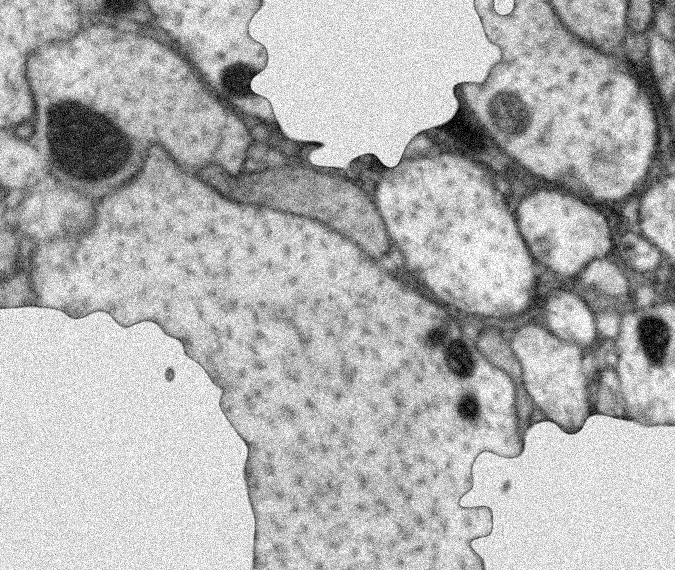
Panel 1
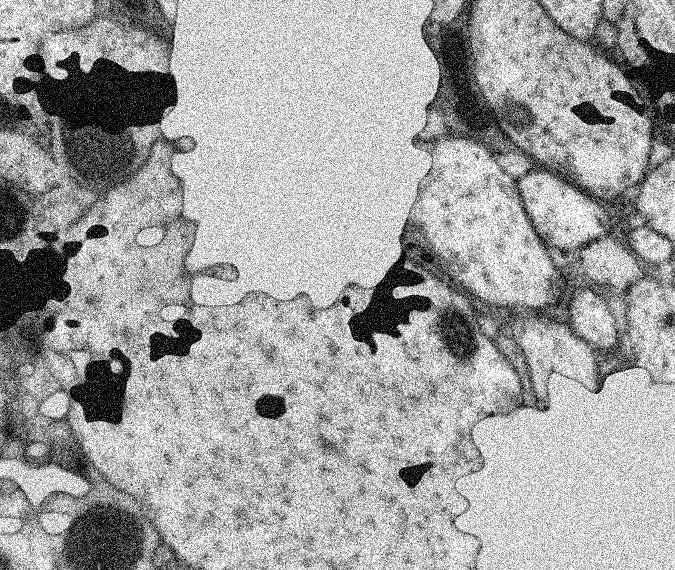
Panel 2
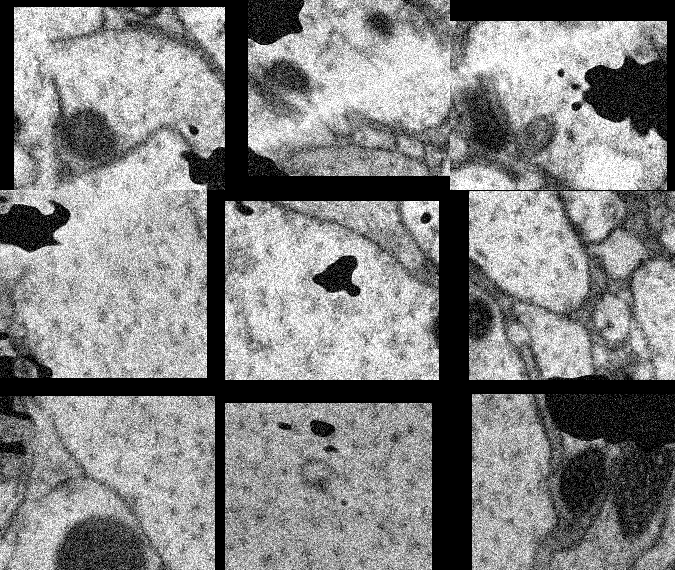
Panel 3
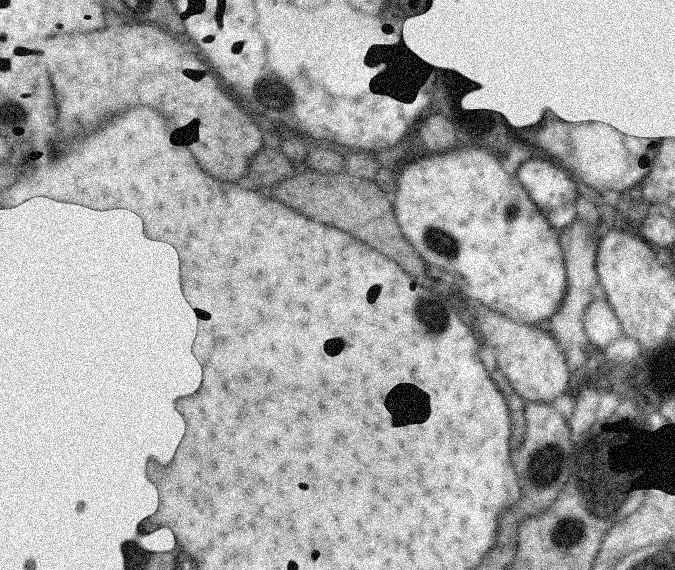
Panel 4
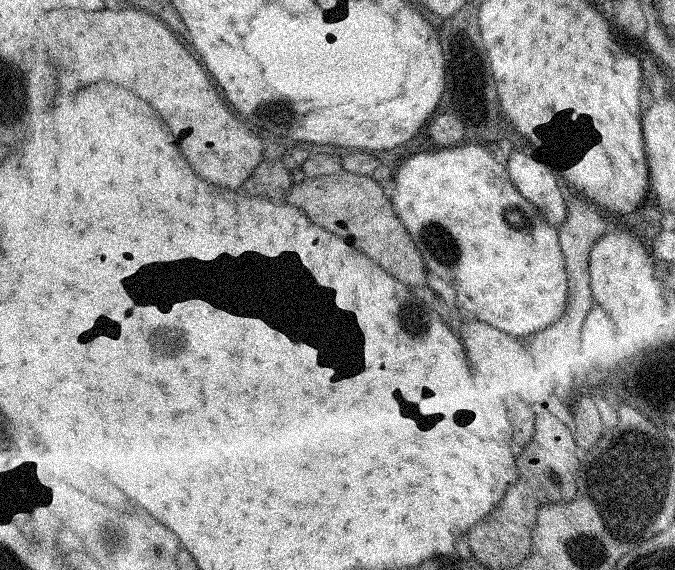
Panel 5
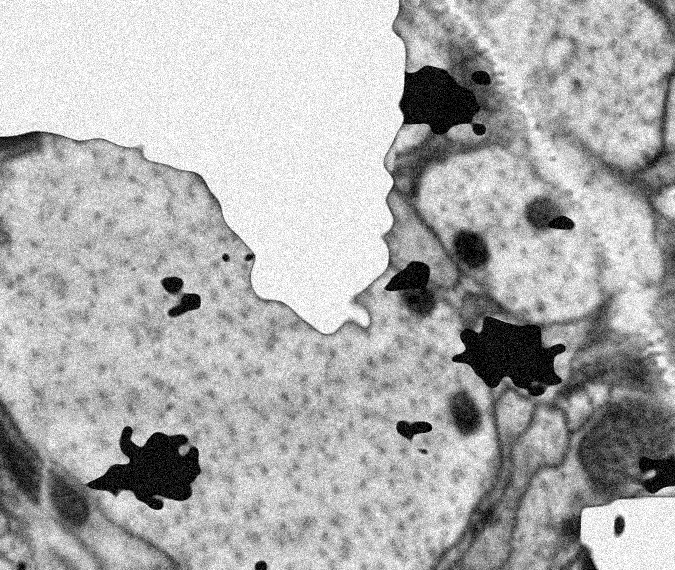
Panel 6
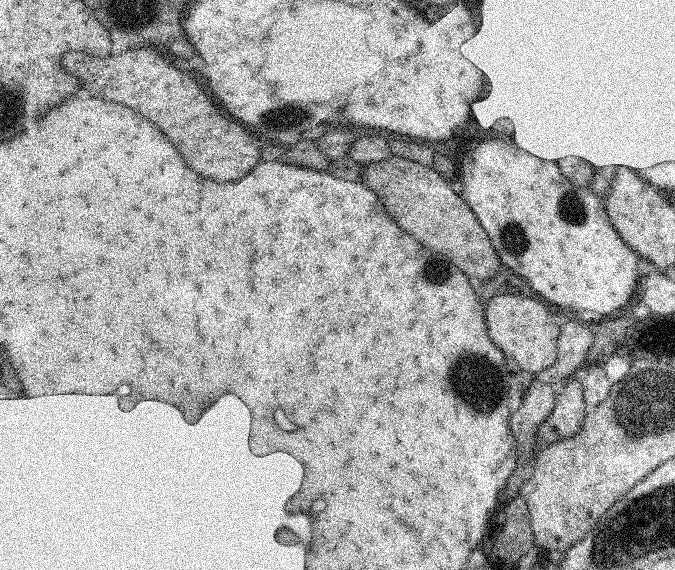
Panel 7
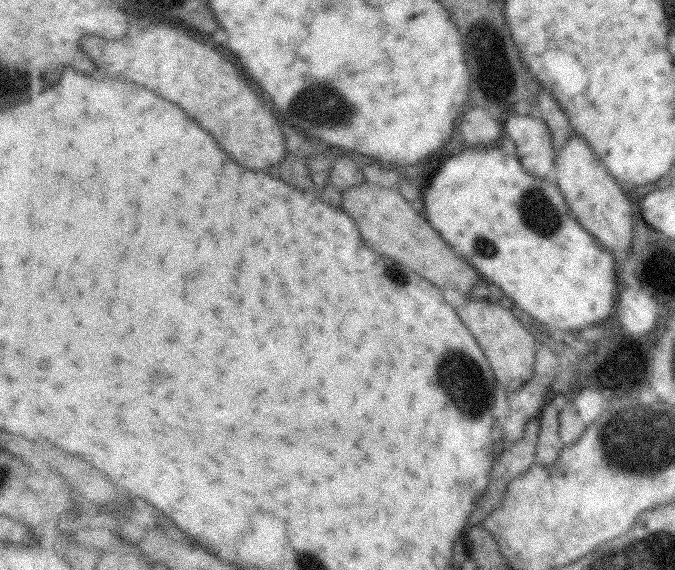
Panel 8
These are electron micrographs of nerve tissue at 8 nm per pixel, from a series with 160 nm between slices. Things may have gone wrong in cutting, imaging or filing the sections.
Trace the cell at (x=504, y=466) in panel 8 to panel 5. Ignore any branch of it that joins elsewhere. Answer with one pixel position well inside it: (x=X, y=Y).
(x=523, y=417)

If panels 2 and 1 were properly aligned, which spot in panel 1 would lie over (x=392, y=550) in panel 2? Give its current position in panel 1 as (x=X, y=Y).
(x=381, y=548)

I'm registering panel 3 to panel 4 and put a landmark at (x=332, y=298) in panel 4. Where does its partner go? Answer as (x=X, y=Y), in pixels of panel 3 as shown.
(x=334, y=311)

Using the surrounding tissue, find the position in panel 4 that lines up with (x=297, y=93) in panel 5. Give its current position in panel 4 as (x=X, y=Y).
(x=294, y=80)

